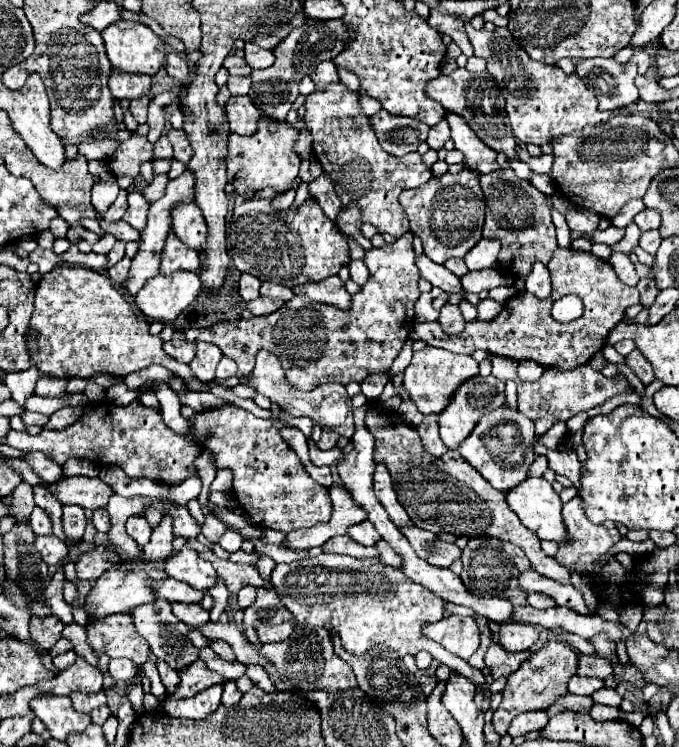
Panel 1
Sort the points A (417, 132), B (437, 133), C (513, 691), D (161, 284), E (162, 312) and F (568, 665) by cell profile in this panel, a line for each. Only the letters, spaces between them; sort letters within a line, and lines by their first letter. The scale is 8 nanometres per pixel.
A
B
C F
D E

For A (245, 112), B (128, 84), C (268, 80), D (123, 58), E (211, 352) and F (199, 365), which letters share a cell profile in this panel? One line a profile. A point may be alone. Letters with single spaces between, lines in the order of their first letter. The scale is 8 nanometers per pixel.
A
B
C
D
E F

